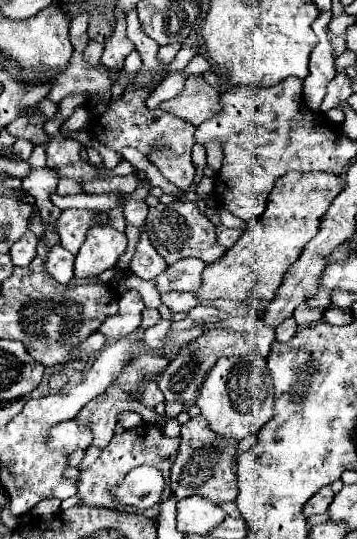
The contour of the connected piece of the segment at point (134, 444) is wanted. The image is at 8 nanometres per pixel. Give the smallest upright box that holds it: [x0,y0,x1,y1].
[77,424,181,512]

